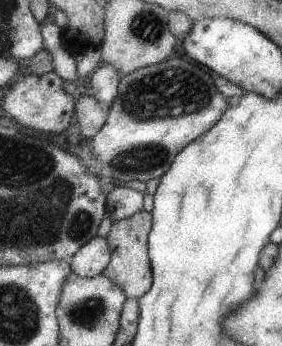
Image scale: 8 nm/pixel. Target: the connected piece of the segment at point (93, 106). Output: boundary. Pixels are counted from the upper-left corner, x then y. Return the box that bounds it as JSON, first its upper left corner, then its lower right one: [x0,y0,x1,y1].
[74,94,108,139]

